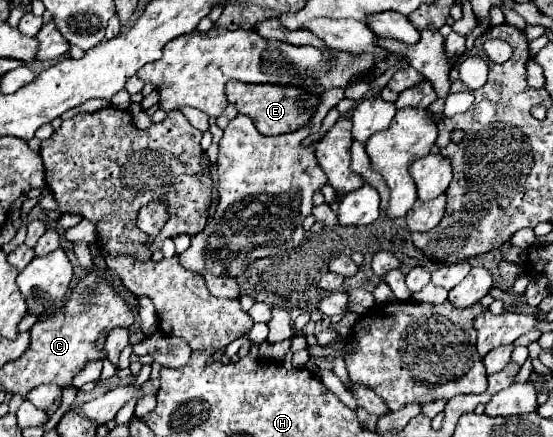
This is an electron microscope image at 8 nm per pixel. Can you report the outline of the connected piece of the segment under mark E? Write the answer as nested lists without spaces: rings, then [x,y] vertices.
[[[229,80],[229,84],[225,86],[225,96],[229,104],[233,104],[241,114],[251,116],[255,128],[261,134],[287,134],[305,126],[319,104],[319,96],[303,88],[275,84],[245,84],[237,80]]]

